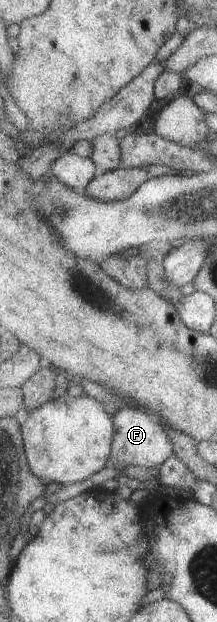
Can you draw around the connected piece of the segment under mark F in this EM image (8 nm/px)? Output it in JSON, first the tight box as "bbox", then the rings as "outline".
{"bbox":[110,405,175,470],"outline":[[[127,405],[114,415],[113,420],[115,421],[115,436],[110,458],[111,465],[122,467],[142,465],[157,470],[174,455],[175,445],[170,429],[166,429],[162,423],[144,410]]]}

